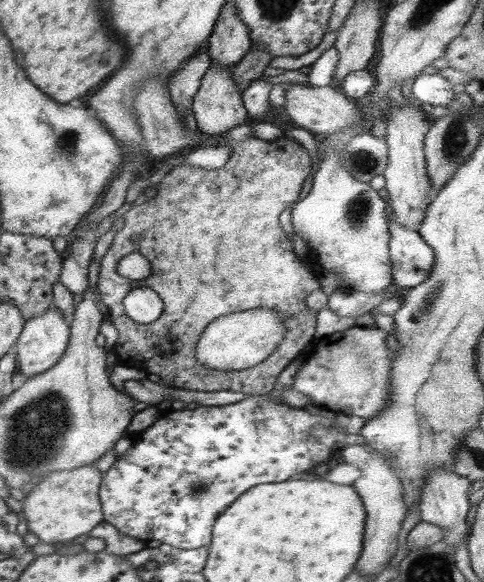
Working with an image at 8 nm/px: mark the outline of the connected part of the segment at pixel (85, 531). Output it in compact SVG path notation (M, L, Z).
M95 464L80 466L73 470L50 472L39 481L39 484L29 490L22 510L27 520L29 532L47 544L53 542L79 543L87 537L97 525L103 523L103 514L99 500L99 488L102 474Z

